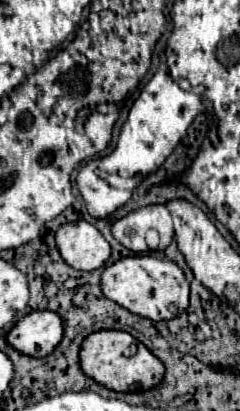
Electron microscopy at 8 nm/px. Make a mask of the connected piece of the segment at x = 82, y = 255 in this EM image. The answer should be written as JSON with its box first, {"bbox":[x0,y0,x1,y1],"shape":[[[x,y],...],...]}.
{"bbox":[56,221,110,271],"shape":[[[88,221],[62,225],[56,231],[56,245],[64,261],[80,271],[94,271],[110,259],[110,243]]]}

